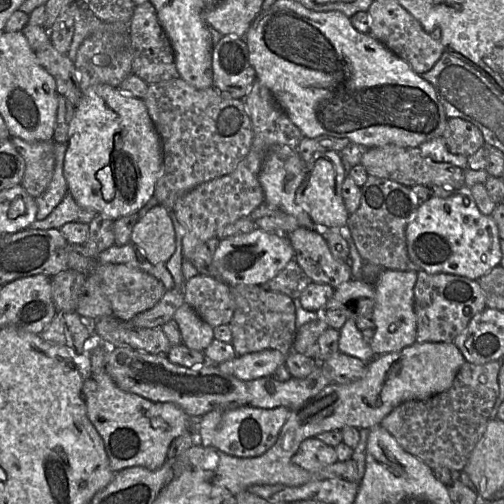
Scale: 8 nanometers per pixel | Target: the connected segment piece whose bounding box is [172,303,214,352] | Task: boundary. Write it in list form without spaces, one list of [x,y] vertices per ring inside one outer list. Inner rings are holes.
[[[186,303],[178,308],[172,320],[180,330],[182,344],[189,349],[203,352],[214,339],[213,328]]]

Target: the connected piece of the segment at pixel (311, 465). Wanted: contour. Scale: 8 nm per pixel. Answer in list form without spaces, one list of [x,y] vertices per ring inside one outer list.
[[[317,437],[305,439],[292,457],[292,462],[309,472],[318,472],[338,461],[335,447]]]

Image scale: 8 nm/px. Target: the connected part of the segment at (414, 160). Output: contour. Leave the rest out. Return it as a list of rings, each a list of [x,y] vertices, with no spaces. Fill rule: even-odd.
[[[386,145],[381,147],[364,148],[360,164],[367,175],[389,179],[411,188],[415,185],[440,185],[456,191],[466,190],[465,170],[446,162],[435,162],[424,157],[418,147],[401,147]]]

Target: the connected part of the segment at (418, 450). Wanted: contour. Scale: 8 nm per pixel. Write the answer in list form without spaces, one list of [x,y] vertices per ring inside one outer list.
[[[501,360],[484,364],[473,364],[466,361],[448,390],[426,400],[409,400],[401,403],[384,417],[379,425],[386,429],[405,451],[418,457],[430,468],[444,467],[460,472],[490,420],[491,410],[499,395],[498,374],[500,367]]]

